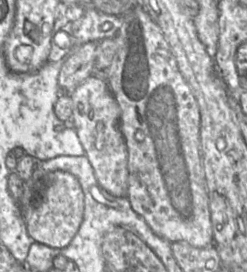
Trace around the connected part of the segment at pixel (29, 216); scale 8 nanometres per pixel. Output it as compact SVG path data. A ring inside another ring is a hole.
M56 170L46 174L41 193L24 210L30 237L52 248L66 247L76 235L84 215L84 193L78 179L69 172Z

